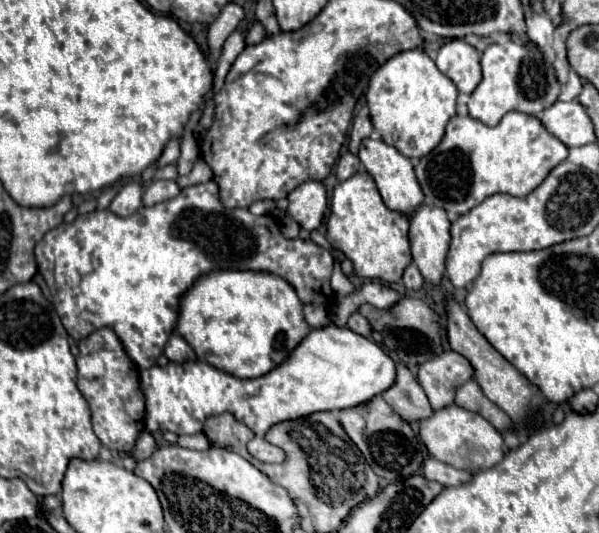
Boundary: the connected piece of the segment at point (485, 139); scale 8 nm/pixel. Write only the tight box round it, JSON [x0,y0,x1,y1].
[416,111,568,215]

